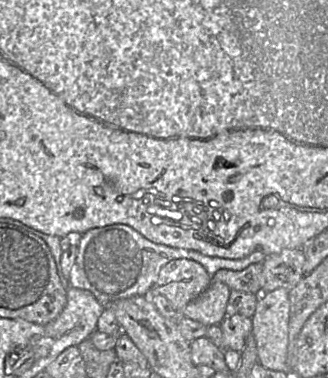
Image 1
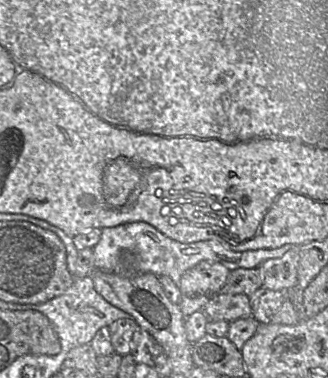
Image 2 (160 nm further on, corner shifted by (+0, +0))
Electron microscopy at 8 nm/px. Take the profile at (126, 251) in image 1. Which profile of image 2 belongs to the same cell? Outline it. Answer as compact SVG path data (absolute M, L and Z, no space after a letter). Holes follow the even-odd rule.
M132 222L102 229L100 240L93 248L93 255L96 271L103 271L123 277L134 277L145 273L152 273L158 277L168 276L178 286L182 275L186 271L196 267L201 262L209 261L221 263L230 270L236 268L255 268L259 267L267 259L281 257L293 247L300 246L294 244L285 244L277 248L235 251L227 248L222 243L219 243L217 241L197 241L191 243L182 243L167 237L162 232L146 222Z

